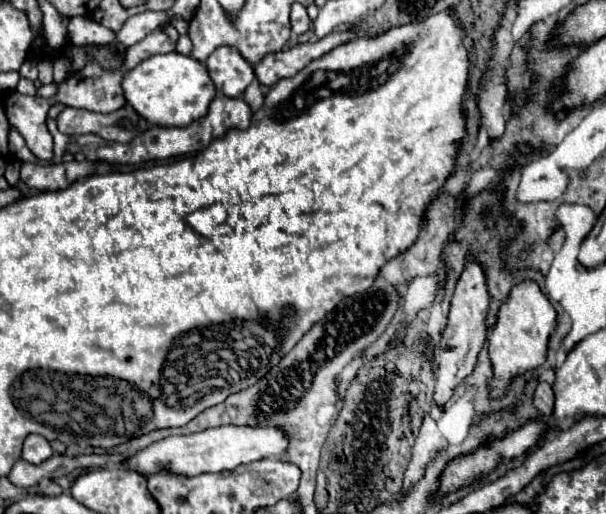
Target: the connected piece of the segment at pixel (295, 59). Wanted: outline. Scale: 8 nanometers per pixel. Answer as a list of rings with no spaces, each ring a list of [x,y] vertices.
[[[353,30],[333,32],[315,44],[297,44],[289,50],[281,50],[275,54],[267,54],[259,64],[255,64],[255,78],[263,86],[273,86],[281,78],[291,78],[299,70],[303,70],[311,60],[321,58],[323,54],[331,52],[335,46],[351,40],[355,36]]]

